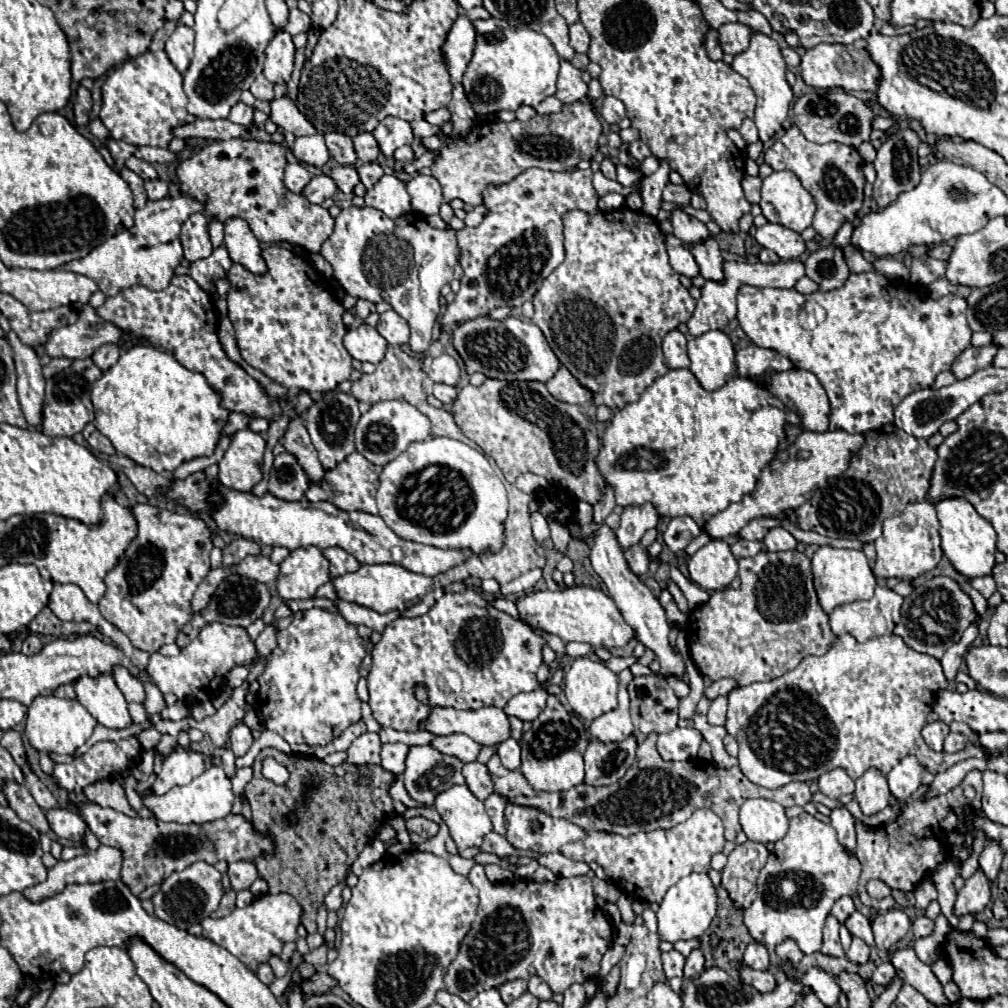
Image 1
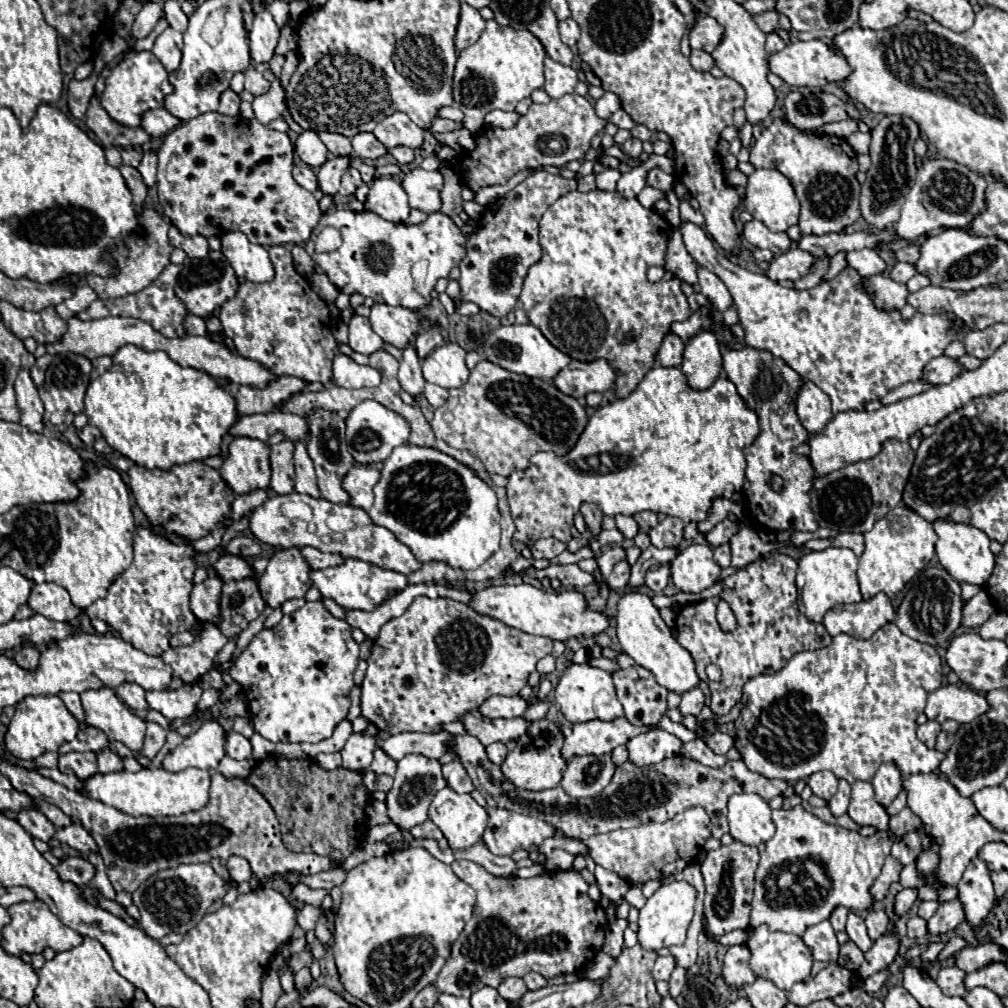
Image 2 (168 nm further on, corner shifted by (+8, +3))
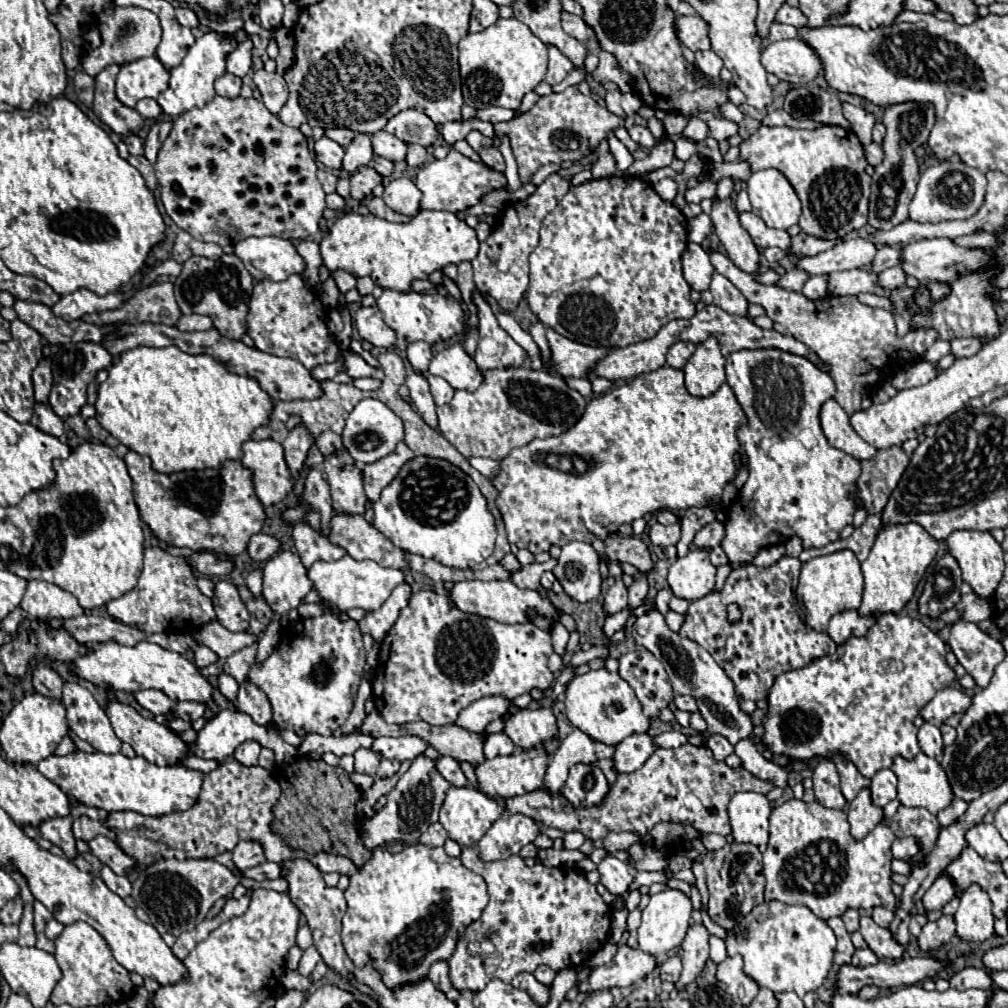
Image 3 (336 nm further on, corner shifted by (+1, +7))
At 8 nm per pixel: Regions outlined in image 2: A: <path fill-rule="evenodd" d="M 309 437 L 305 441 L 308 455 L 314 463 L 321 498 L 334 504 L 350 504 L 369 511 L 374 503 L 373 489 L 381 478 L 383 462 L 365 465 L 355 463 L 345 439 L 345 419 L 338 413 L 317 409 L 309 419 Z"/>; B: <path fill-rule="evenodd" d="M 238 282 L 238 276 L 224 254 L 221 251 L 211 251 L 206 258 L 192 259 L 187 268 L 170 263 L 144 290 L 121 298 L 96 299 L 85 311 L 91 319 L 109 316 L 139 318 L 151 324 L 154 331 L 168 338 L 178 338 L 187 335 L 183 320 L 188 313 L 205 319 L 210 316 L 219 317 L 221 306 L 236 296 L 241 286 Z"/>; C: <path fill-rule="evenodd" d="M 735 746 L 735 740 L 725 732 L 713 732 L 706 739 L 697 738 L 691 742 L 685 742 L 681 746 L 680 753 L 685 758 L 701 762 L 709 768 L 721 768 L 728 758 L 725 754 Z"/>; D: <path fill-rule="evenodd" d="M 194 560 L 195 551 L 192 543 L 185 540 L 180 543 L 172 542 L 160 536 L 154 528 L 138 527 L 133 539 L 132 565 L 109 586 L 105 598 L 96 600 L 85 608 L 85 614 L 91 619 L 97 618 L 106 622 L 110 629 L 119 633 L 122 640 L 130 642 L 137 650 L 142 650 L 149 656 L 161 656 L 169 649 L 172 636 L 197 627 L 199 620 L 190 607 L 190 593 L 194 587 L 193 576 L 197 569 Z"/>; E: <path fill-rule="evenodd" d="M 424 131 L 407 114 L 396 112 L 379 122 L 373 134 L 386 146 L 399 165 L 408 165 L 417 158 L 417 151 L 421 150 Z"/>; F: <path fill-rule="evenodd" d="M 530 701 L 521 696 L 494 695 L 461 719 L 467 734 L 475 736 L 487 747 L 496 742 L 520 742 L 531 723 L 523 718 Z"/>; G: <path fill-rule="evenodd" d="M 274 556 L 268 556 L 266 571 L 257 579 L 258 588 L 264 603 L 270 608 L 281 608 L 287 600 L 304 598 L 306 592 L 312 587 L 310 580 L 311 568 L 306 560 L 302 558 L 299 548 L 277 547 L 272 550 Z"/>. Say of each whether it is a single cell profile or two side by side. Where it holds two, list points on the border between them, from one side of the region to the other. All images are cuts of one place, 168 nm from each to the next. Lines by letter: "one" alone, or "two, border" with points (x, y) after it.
A: two, border (354, 462), (344, 475), (341, 483), (349, 497), (350, 503)
B: two, border (184, 268), (174, 284), (174, 294), (189, 312)
C: two, border (705, 739), (705, 743), (715, 753), (724, 755)
D: one
E: two, border (388, 150), (395, 145), (405, 145), (416, 151)
F: two, border (476, 709), (490, 718), (522, 716)
G: one

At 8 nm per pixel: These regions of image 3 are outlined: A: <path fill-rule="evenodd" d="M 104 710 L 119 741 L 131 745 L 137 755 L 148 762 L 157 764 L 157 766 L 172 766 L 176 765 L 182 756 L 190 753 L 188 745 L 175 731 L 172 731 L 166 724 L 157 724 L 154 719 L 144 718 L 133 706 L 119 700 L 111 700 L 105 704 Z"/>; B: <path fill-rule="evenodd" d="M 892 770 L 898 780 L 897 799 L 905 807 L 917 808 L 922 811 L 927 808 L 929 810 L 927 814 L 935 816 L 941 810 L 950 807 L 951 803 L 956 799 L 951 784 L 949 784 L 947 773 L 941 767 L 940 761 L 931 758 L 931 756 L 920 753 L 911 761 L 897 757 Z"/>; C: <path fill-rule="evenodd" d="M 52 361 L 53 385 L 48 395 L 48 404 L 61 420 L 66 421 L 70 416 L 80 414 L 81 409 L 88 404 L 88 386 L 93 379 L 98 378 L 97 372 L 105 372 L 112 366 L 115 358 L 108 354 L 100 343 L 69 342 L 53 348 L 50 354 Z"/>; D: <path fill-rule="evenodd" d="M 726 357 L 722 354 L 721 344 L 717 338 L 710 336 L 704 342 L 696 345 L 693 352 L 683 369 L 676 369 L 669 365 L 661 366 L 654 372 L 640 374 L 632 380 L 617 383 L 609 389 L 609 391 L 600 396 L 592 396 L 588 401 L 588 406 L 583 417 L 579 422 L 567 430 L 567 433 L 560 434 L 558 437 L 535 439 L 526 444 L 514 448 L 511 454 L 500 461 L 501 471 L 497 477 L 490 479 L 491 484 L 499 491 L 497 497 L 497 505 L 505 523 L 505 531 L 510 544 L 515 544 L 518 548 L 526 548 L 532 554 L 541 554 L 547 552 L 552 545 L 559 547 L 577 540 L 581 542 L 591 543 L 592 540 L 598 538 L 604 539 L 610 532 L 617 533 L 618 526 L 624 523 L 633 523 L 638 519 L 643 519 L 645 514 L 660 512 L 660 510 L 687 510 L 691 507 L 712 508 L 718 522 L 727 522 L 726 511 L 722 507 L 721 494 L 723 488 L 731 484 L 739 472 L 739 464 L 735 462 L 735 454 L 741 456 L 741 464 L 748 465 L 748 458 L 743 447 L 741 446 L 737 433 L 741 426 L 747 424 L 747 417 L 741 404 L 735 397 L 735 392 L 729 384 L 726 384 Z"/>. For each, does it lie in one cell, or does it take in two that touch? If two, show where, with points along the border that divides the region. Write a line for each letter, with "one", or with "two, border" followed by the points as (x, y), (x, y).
A: one
B: one
C: one
D: two, border (682, 369), (684, 386), (691, 394), (696, 396), (708, 395), (725, 383)

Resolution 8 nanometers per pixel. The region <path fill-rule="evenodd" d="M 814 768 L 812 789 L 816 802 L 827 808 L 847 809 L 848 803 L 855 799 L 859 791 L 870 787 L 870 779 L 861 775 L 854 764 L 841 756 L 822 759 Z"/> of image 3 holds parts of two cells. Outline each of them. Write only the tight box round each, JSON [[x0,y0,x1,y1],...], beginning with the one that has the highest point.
[[832,756,870,803],[812,759,848,809]]

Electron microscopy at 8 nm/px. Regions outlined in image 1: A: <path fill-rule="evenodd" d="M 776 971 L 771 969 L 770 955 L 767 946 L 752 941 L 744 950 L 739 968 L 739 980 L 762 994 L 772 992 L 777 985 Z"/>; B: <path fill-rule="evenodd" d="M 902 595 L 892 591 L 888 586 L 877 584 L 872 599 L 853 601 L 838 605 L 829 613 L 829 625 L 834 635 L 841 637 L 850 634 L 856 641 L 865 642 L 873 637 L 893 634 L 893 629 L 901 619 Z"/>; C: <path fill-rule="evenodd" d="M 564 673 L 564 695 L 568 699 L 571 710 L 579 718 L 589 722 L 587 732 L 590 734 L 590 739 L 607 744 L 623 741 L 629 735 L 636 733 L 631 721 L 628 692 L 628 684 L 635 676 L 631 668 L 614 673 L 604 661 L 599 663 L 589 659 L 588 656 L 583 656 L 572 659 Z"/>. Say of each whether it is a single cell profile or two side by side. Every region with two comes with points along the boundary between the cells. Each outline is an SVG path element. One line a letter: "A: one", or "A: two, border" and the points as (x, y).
A: two, border (742, 963), (751, 968), (770, 968)
B: one
C: two, border (617, 673), (618, 685), (615, 707), (612, 710), (603, 712), (590, 723)

